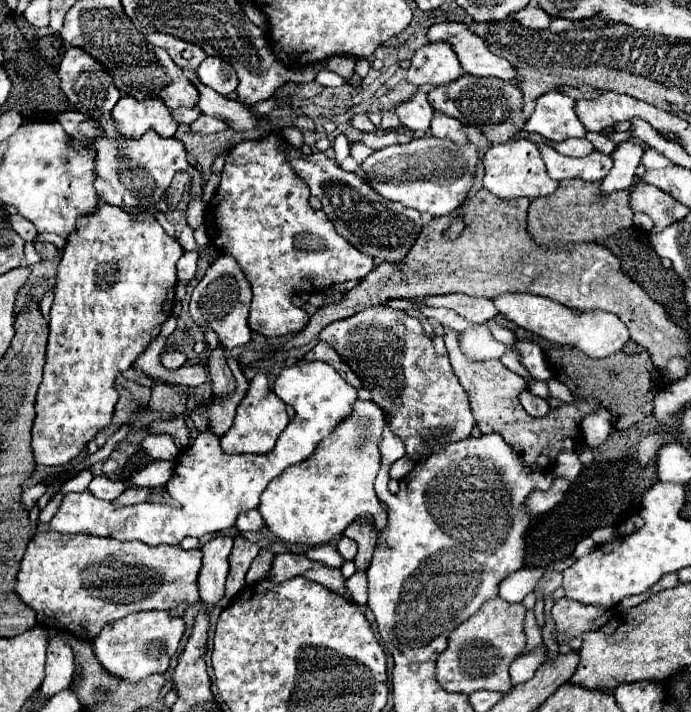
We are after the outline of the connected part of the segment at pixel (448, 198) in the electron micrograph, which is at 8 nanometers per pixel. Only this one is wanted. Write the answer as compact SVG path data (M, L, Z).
M424 136L414 138L408 144L396 144L382 148L368 156L364 162L364 176L368 184L392 202L416 208L430 216L448 216L460 208L476 182L476 166L480 162L480 150L474 144L458 146L452 140Z

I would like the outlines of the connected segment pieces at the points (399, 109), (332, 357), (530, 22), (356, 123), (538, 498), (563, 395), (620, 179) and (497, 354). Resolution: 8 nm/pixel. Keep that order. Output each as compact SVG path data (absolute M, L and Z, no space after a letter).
M418 90L412 98L400 102L398 106L394 106L394 114L398 116L400 124L406 126L412 132L428 132L432 116L434 116L434 108L430 106L426 92Z
M318 342L318 344L304 356L304 360L322 360L322 362L330 364L350 386L354 386L354 388L360 388L360 386L362 386L360 378L348 368L348 364L336 354L334 348L328 346L326 342Z
M528 4L528 6L522 8L520 12L516 12L514 18L516 18L522 26L526 26L526 28L536 28L536 30L548 28L550 22L552 22L552 18L550 18L538 4Z
M358 114L358 116L354 116L354 118L352 118L352 126L358 128L358 130L362 130L362 132L378 132L376 126L370 122L370 118L368 118L366 114Z
M564 476L554 478L554 484L552 484L552 488L548 492L534 490L530 494L530 498L524 502L526 510L532 512L532 516L538 516L538 514L544 514L544 512L552 510L564 498L564 492L568 490L568 486L570 486L568 478L564 478Z
M556 378L548 380L548 386L550 386L550 394L552 394L554 398L558 398L558 400L562 400L562 402L574 402L574 396L570 394L570 390L568 390L562 382L558 382Z
M632 140L620 142L612 152L614 168L604 178L602 190L606 194L610 194L610 192L616 192L616 190L628 188L634 182L634 172L640 164L642 154L644 154L644 148L638 142L632 142Z
M486 326L468 328L462 332L460 346L468 358L474 360L488 360L488 358L502 358L504 350L508 350L506 344L498 342Z

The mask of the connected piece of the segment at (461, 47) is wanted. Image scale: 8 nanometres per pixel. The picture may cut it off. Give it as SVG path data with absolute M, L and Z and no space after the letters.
M460 22L434 24L428 28L428 40L430 42L444 40L444 42L452 44L454 52L460 58L464 72L468 72L472 76L496 76L496 78L502 78L508 82L520 82L516 68L508 60L492 54L484 46L482 38L478 38L474 32L470 32L470 28L466 24L460 24Z

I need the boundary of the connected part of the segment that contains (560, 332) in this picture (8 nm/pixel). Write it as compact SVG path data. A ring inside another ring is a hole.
M500 294L494 298L494 306L500 310L502 316L514 320L518 326L522 326L546 340L580 348L590 358L606 358L614 352L618 352L630 340L630 332L628 332L626 324L616 314L608 314L608 312L600 312L600 310L574 312L558 302L552 302L552 300L548 300L544 296L536 296L536 294Z

